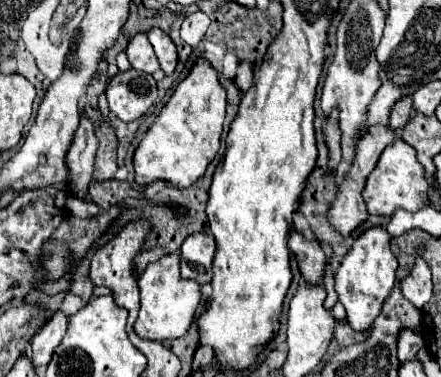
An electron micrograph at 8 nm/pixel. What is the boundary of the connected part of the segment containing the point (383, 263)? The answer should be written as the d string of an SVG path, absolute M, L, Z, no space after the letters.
M372 226L364 230L352 244L350 252L344 256L334 280L336 280L336 294L346 308L348 322L354 330L362 332L368 330L374 318L380 314L382 302L388 298L396 284L396 256L390 250L390 234L384 226Z

